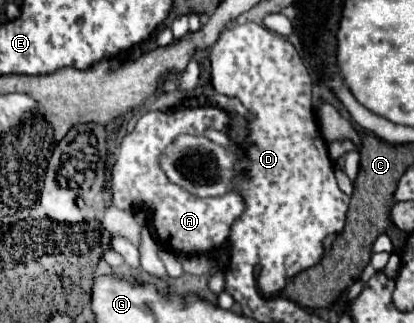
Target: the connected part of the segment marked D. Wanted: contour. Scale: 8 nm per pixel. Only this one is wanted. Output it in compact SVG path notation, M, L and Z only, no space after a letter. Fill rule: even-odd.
M246 22L226 28L216 44L210 48L210 62L212 62L212 86L218 94L236 96L240 102L256 114L256 118L250 122L250 138L246 140L246 154L240 158L236 154L226 152L222 146L216 146L206 136L178 136L160 158L160 166L166 172L166 176L186 188L188 192L196 196L220 196L232 184L236 184L238 192L246 200L244 214L234 222L229 241L232 245L230 264L232 260L256 260L259 263L260 273L256 277L254 270L252 276L256 278L258 288L264 296L276 296L284 288L284 284L298 274L300 270L306 270L320 262L322 258L322 240L328 234L338 234L344 228L346 210L350 198L342 194L342 190L336 184L334 178L334 166L328 156L328 144L324 142L314 112L312 112L312 80L310 74L298 54L298 50L290 44L288 38L270 32L262 24ZM196 164L208 164L212 178L202 176L190 176L192 166ZM234 168L240 168L242 174L234 176Z

